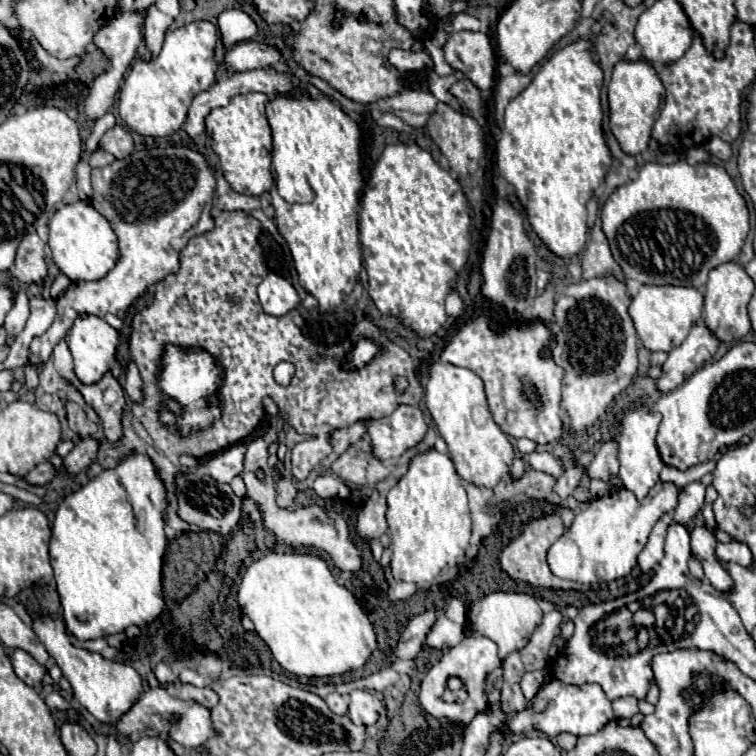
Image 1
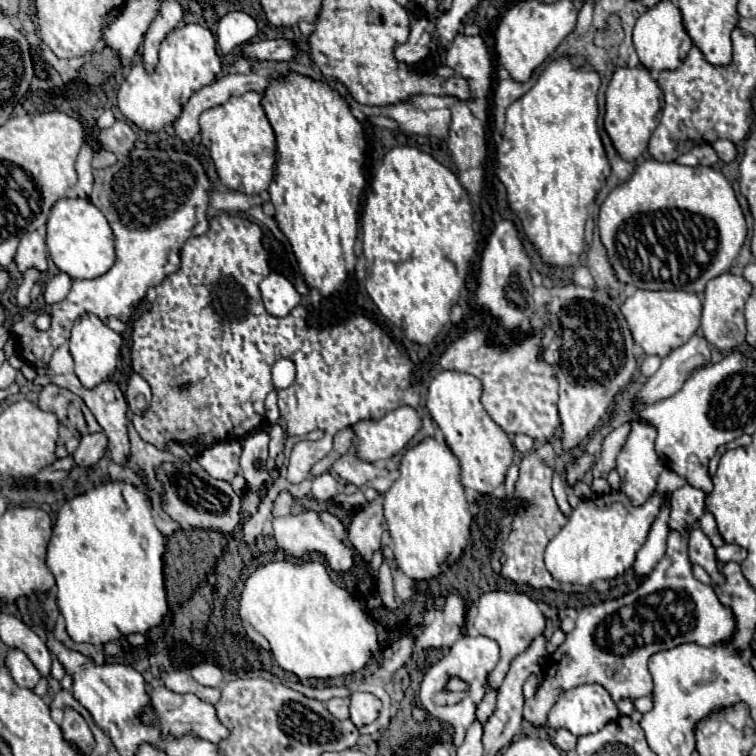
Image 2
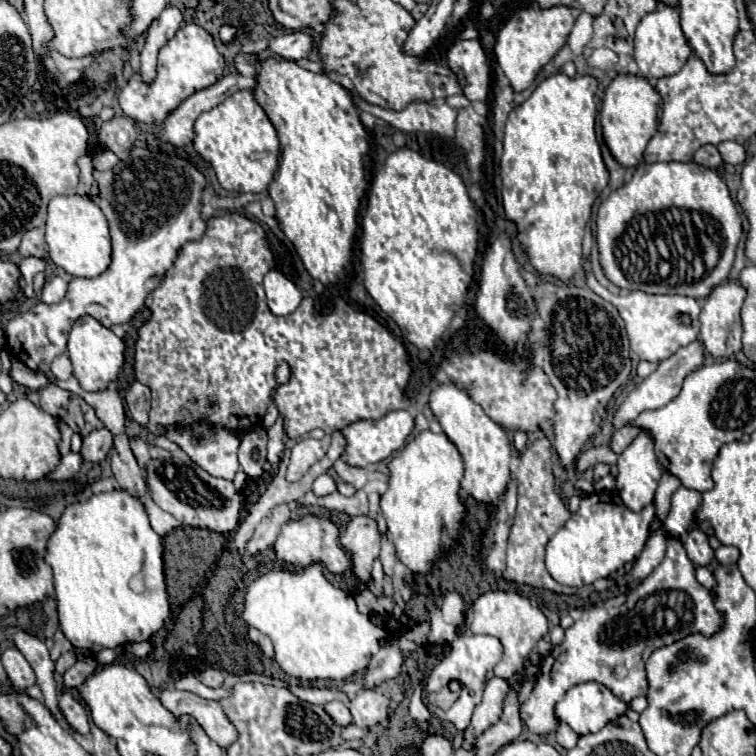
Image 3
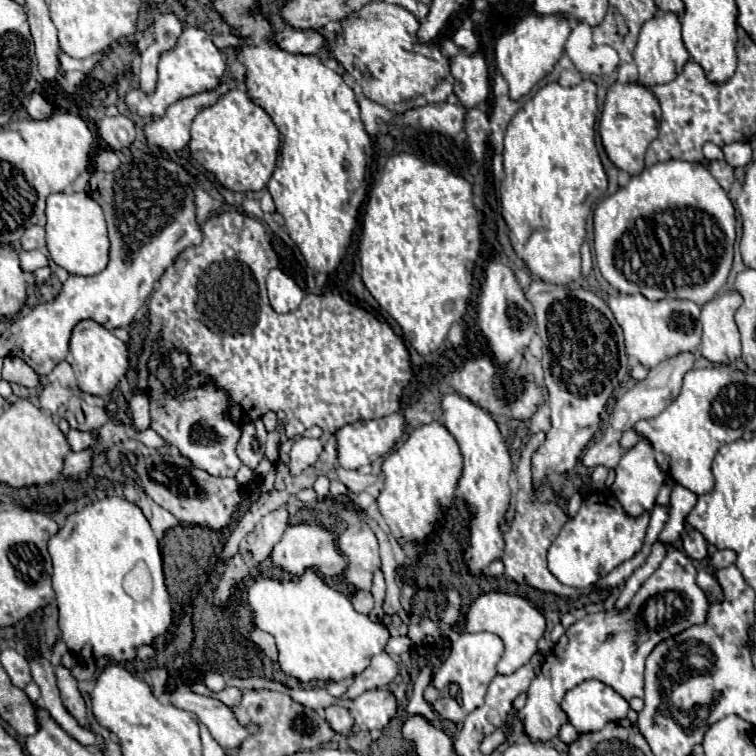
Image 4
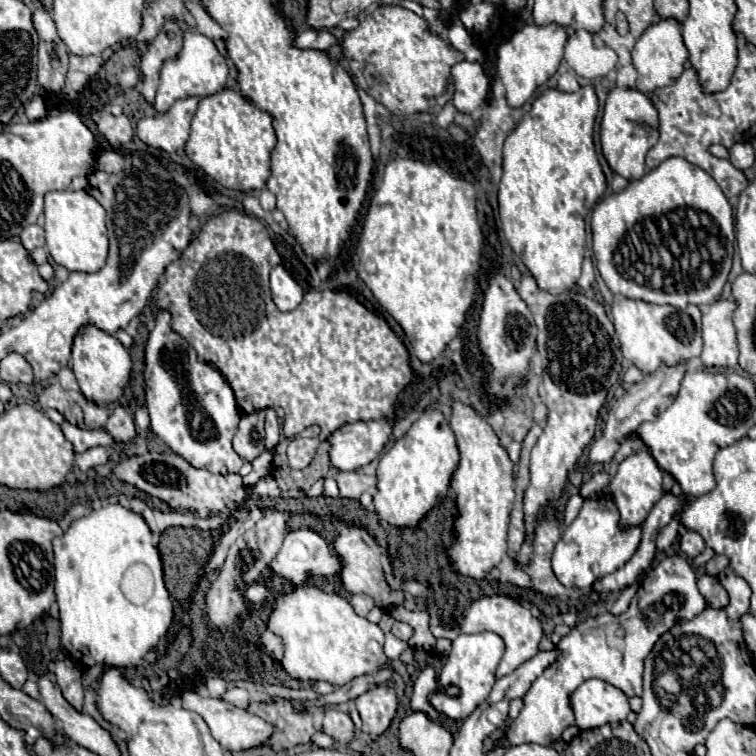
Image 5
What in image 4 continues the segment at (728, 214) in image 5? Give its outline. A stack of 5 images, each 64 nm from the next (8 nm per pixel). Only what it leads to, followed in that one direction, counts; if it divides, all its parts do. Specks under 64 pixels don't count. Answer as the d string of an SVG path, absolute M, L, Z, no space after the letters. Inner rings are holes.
M668 160L668 162L660 162L654 164L650 168L644 168L642 174L632 176L630 182L624 188L618 188L612 196L604 198L596 210L594 210L594 250L596 250L596 262L598 268L604 276L604 280L616 288L618 292L624 294L642 294L648 300L664 300L664 298L678 298L678 300L692 300L696 304L706 304L710 302L714 296L718 296L724 290L728 272L732 268L732 248L734 248L734 240L736 240L736 216L734 216L734 206L728 198L728 194L720 188L720 184L716 182L716 178L708 172L708 168L704 168L702 164L690 164L684 160Z

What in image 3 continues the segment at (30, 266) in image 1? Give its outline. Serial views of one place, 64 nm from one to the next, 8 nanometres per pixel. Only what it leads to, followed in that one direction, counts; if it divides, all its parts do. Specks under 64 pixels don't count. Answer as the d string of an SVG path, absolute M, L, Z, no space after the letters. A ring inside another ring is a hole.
M34 228L22 236L22 244L18 248L20 256L46 256L46 240L44 230Z

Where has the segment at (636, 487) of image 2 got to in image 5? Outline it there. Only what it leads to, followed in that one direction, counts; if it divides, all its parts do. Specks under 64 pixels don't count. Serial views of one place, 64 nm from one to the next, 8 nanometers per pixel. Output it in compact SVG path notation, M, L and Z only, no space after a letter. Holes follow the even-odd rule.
M648 448L640 450L638 454L626 458L616 476L610 480L610 494L614 498L614 504L618 506L618 512L620 512L620 528L626 530L626 528L632 528L632 526L640 526L648 512L652 510L652 506L662 498L662 470L658 468L656 460L650 456Z

